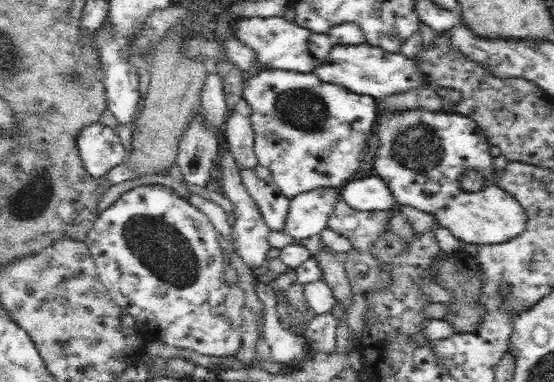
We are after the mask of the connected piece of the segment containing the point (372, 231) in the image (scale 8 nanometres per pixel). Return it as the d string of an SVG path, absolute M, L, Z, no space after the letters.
M341 198L337 200L327 227L351 241L352 248L371 253L371 244L388 231L387 223L396 210L360 211L351 208Z

